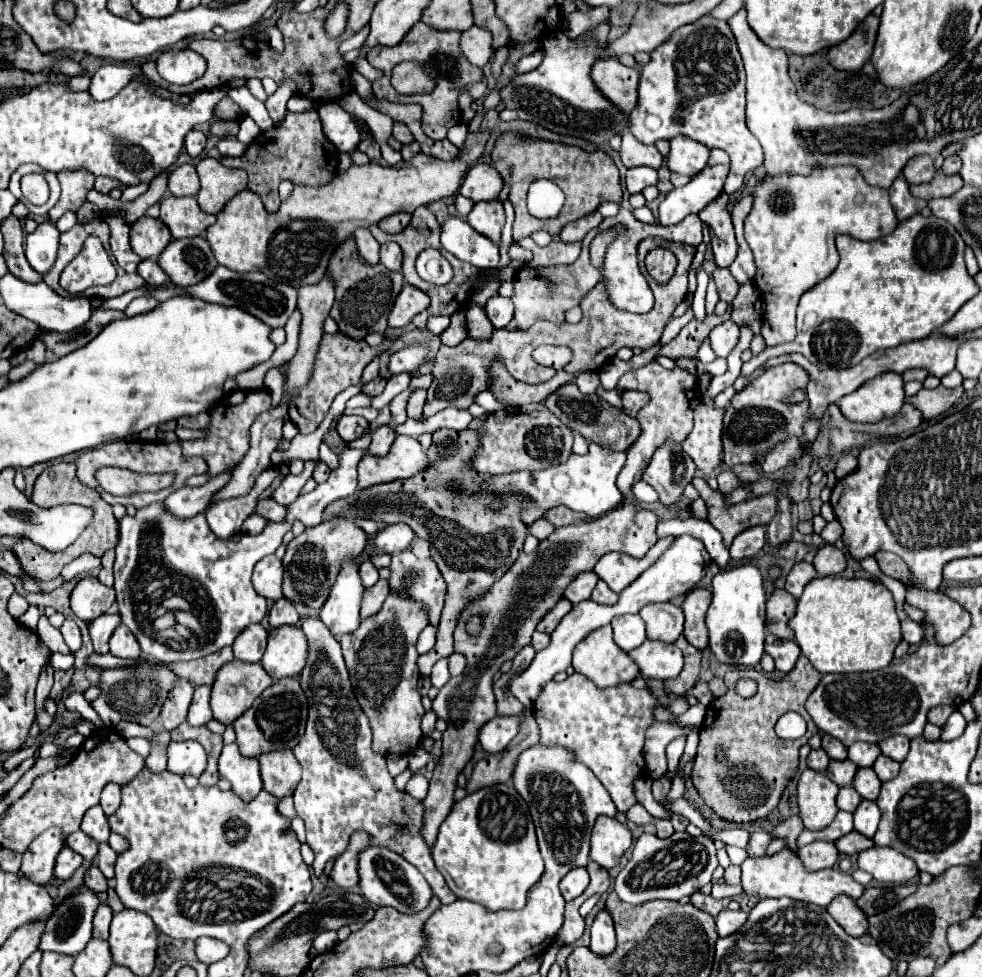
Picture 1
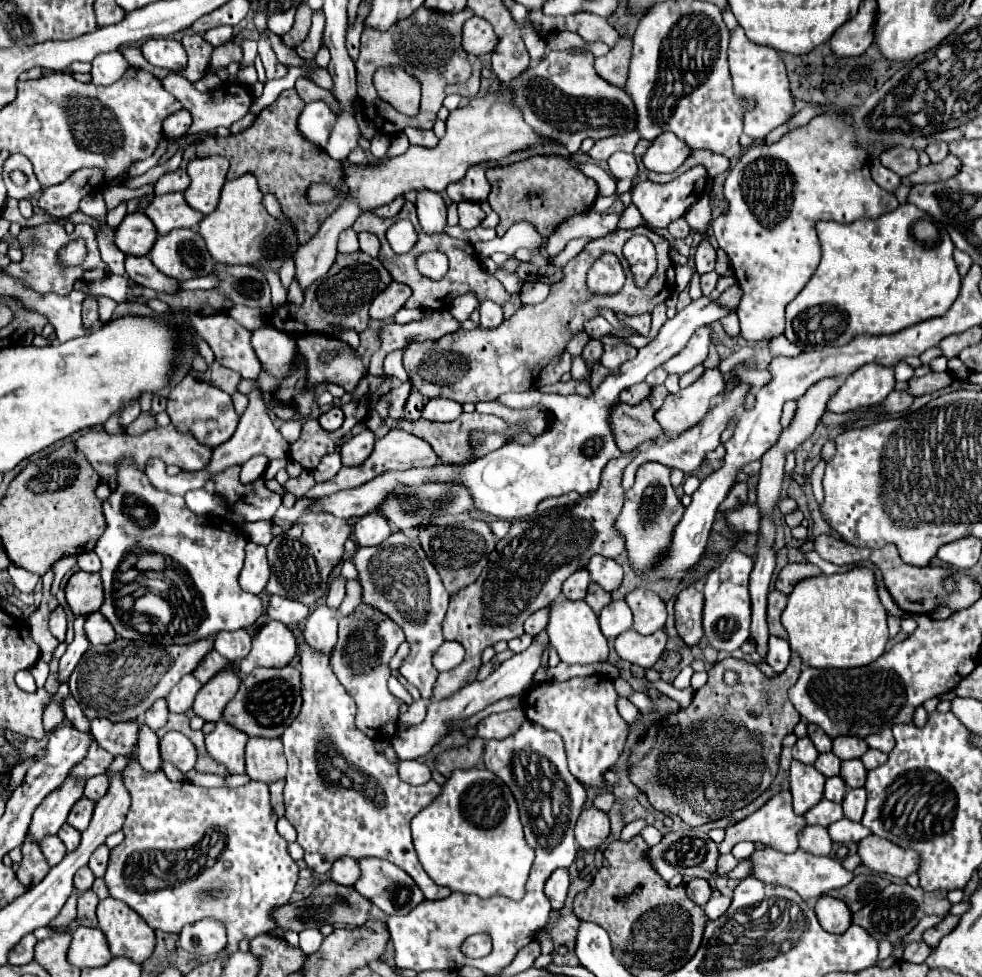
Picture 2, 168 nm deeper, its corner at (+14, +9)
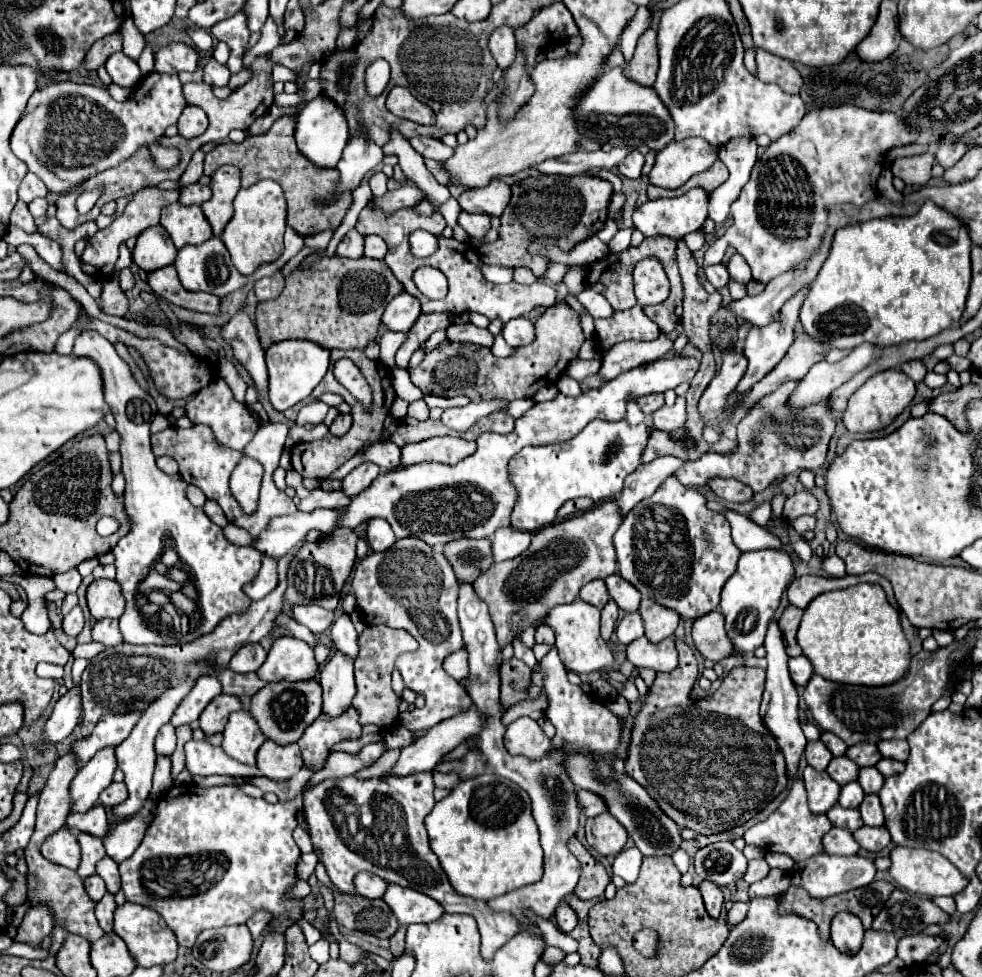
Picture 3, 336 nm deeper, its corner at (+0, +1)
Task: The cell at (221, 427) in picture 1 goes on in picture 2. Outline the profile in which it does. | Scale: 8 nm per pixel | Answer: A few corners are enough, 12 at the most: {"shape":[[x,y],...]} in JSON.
{"shape":[[190,374],[168,394],[168,416],[200,444],[232,438],[230,394]]}

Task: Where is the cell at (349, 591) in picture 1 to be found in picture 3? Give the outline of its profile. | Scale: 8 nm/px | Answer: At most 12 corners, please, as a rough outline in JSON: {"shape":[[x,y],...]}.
{"shape":[[330,644],[320,670],[324,712],[336,716],[356,694],[352,658]]}

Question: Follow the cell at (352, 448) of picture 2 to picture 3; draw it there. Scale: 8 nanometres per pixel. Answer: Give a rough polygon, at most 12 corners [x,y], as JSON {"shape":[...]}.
{"shape":[[362,462],[342,482],[350,496],[366,490],[380,474],[374,462]]}

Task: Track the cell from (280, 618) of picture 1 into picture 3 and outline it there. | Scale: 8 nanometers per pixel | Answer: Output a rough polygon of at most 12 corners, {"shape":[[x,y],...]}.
{"shape":[[294,606],[294,620],[322,634],[334,612],[320,606]]}

